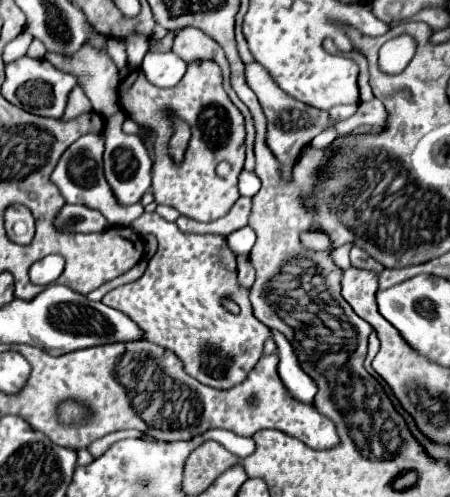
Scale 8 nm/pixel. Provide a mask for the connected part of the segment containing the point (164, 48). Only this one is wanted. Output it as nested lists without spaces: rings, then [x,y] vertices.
[[[174,32],[167,34],[161,41],[149,40],[149,50],[150,51],[159,51],[159,52],[168,52],[171,50],[174,40]]]

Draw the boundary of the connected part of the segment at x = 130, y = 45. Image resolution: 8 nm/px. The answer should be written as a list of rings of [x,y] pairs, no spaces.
[[[148,36],[126,38],[126,54],[128,54],[128,64],[132,64],[132,68],[140,68],[146,52],[148,52]]]

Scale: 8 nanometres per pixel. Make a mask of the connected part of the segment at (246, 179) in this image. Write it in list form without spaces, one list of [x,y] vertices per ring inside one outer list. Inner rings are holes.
[[[242,170],[240,178],[238,178],[238,188],[240,188],[242,196],[252,198],[260,190],[260,178],[250,170]]]

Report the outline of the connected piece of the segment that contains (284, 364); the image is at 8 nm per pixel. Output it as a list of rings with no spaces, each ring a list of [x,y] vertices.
[[[272,330],[272,338],[278,346],[278,356],[280,356],[280,364],[278,364],[278,376],[282,380],[282,384],[286,386],[286,390],[290,392],[290,396],[294,396],[296,400],[310,404],[314,400],[316,394],[316,382],[300,368],[298,358],[290,346],[290,342],[282,336],[282,332]]]

